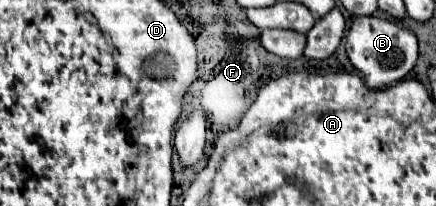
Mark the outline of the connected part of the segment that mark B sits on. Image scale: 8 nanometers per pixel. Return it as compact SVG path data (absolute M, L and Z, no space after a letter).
M355 16L347 32L347 56L363 72L369 88L385 88L405 78L417 62L417 36L397 20L377 16Z

